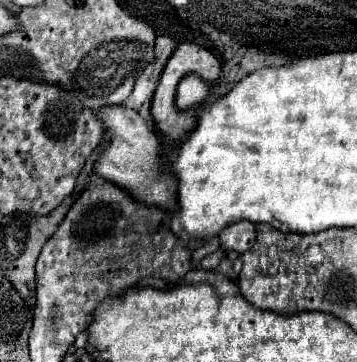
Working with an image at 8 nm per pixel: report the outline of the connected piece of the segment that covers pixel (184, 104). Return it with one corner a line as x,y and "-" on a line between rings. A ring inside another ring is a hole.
187,74
177,86
175,102
179,110
189,110
199,106
207,96
209,96
209,84
195,74

